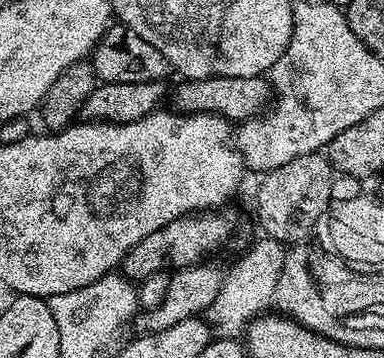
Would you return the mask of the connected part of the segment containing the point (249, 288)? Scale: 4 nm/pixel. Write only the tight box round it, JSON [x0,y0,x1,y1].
[205,236,286,337]

